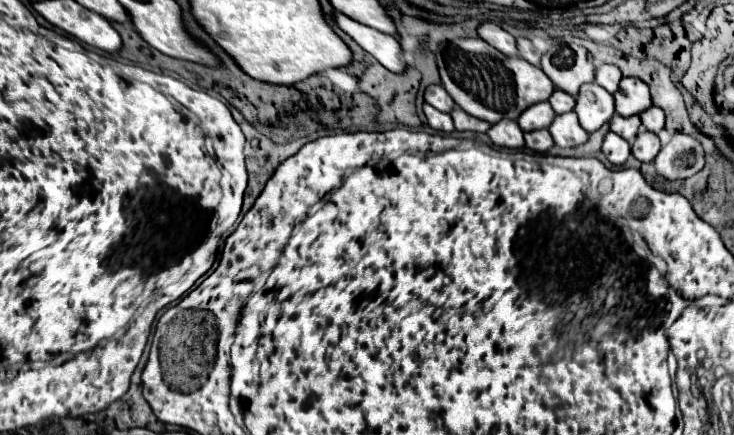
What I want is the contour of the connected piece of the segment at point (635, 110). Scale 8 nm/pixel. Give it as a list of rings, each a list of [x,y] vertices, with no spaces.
[[[622,78],[620,88],[614,92],[614,100],[620,116],[634,116],[652,106],[650,90],[640,78]]]

